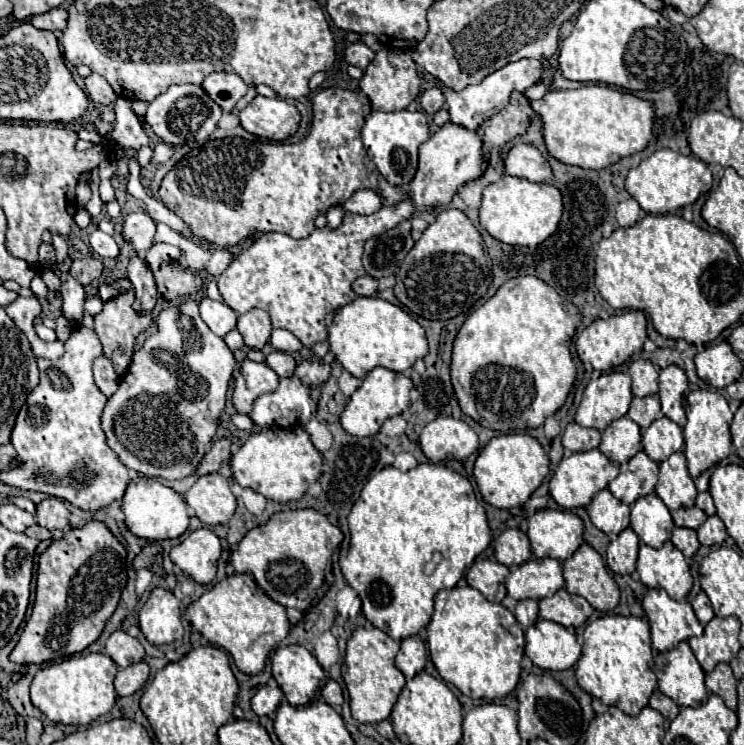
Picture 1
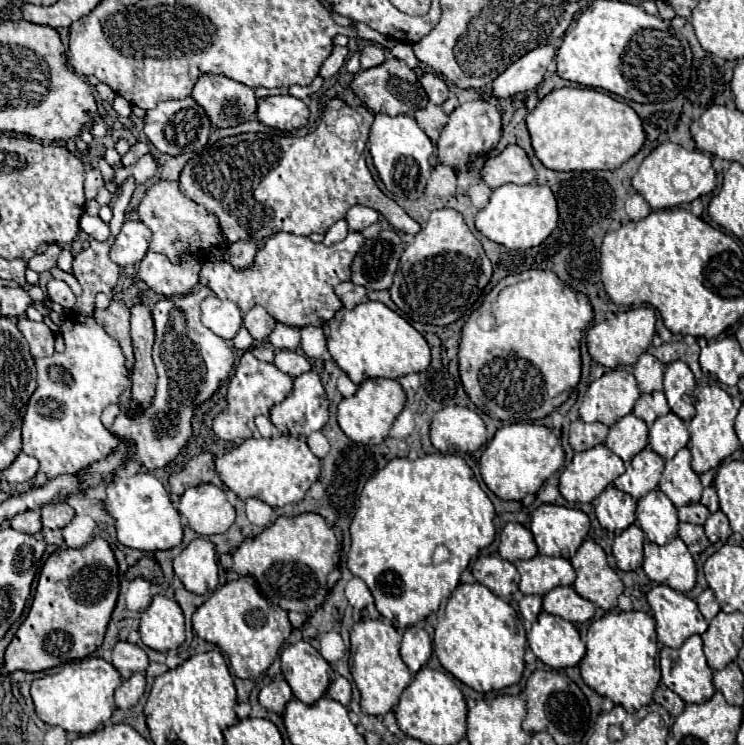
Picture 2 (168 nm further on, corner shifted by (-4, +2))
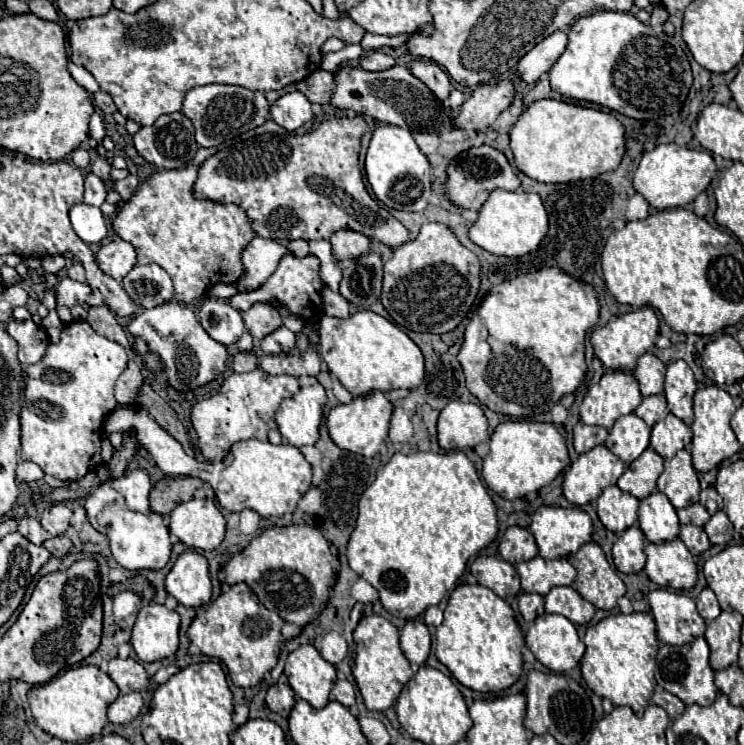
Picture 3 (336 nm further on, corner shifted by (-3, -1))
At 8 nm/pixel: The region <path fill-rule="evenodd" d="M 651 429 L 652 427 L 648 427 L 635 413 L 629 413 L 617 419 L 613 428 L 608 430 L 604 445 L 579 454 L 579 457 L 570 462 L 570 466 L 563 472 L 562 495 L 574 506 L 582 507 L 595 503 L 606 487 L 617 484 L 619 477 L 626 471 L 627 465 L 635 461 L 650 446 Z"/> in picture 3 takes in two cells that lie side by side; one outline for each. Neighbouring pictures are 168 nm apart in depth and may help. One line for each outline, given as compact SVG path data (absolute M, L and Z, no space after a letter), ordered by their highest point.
M629 413L617 419L613 428L608 430L604 447L624 464L631 464L650 446L651 429L637 414Z
M604 445L578 456L563 472L562 495L582 507L595 503L606 487L616 485L627 465Z

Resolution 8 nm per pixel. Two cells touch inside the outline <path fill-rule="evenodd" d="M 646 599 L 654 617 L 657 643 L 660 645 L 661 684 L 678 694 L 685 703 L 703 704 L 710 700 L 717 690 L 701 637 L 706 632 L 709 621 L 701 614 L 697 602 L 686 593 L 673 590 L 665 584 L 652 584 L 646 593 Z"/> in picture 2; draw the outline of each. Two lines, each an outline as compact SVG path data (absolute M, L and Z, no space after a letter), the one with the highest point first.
M652 584L646 593L646 599L650 613L654 617L657 643L660 646L678 649L689 640L690 636L706 632L709 621L701 614L697 602L686 593L673 590L665 584Z
M699 634L690 636L678 649L660 646L659 667L661 684L678 694L685 703L703 704L717 691L713 683L713 670L707 664L702 637Z

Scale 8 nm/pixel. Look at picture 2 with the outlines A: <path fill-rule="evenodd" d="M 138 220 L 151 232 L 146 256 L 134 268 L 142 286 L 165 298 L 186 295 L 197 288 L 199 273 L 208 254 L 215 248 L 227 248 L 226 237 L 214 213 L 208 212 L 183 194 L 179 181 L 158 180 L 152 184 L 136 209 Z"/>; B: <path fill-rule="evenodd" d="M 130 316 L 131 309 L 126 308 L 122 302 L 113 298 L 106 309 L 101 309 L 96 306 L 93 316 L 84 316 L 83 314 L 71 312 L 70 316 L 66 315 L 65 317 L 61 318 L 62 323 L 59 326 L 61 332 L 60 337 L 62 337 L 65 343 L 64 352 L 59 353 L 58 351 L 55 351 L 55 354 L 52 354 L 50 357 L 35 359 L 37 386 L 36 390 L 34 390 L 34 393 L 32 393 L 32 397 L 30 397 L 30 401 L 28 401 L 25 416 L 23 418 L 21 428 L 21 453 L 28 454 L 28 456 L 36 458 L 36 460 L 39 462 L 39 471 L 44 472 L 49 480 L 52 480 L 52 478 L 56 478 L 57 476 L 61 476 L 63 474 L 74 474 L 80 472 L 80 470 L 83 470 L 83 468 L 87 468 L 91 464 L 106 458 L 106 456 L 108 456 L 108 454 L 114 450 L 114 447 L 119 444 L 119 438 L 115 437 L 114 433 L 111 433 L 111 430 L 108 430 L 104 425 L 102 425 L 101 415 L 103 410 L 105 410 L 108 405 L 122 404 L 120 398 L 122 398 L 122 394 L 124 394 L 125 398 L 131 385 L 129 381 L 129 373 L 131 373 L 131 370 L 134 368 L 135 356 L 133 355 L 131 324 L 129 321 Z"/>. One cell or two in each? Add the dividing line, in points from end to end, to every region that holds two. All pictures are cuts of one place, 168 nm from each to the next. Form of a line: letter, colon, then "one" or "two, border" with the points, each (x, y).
A: two, border (148, 251), (161, 253), (173, 263), (179, 262), (186, 254), (202, 262)
B: two, border (93, 316), (119, 344), (125, 357), (125, 368), (129, 372)

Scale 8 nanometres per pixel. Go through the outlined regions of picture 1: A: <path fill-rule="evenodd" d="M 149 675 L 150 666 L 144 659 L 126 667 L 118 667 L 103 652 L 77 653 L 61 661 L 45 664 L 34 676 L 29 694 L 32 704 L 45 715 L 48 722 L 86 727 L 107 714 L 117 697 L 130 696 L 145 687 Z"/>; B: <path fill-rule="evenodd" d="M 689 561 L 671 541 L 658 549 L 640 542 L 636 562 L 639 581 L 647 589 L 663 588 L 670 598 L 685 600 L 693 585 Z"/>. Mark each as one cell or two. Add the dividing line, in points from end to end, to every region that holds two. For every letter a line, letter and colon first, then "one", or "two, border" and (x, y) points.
A: two, border (119, 667), (112, 680), (117, 696)
B: one

